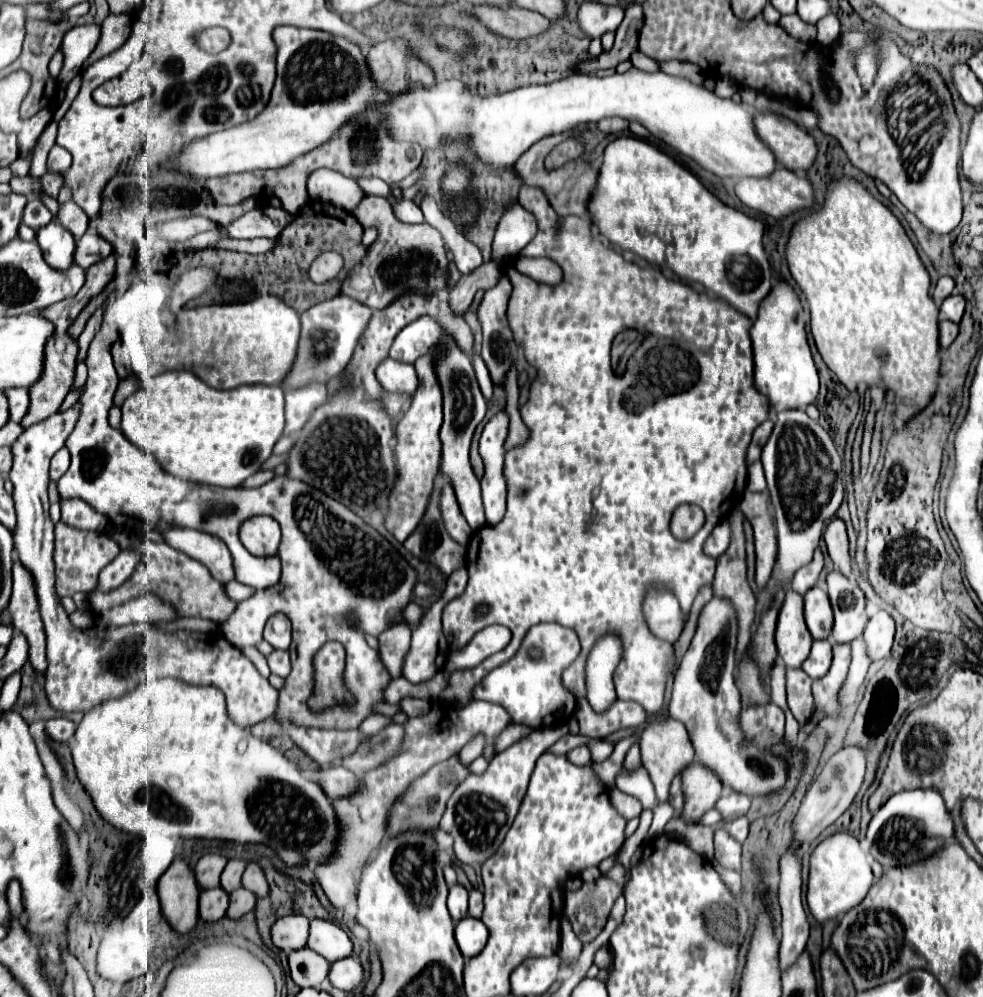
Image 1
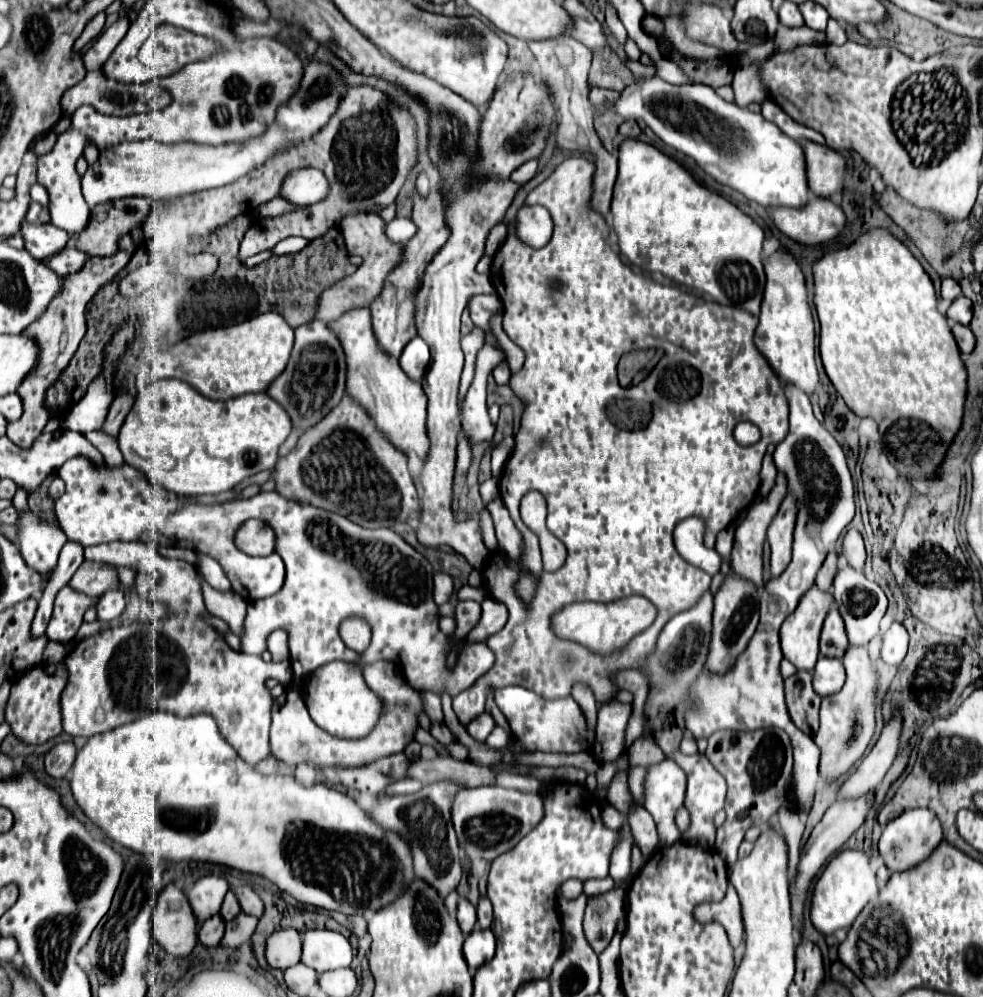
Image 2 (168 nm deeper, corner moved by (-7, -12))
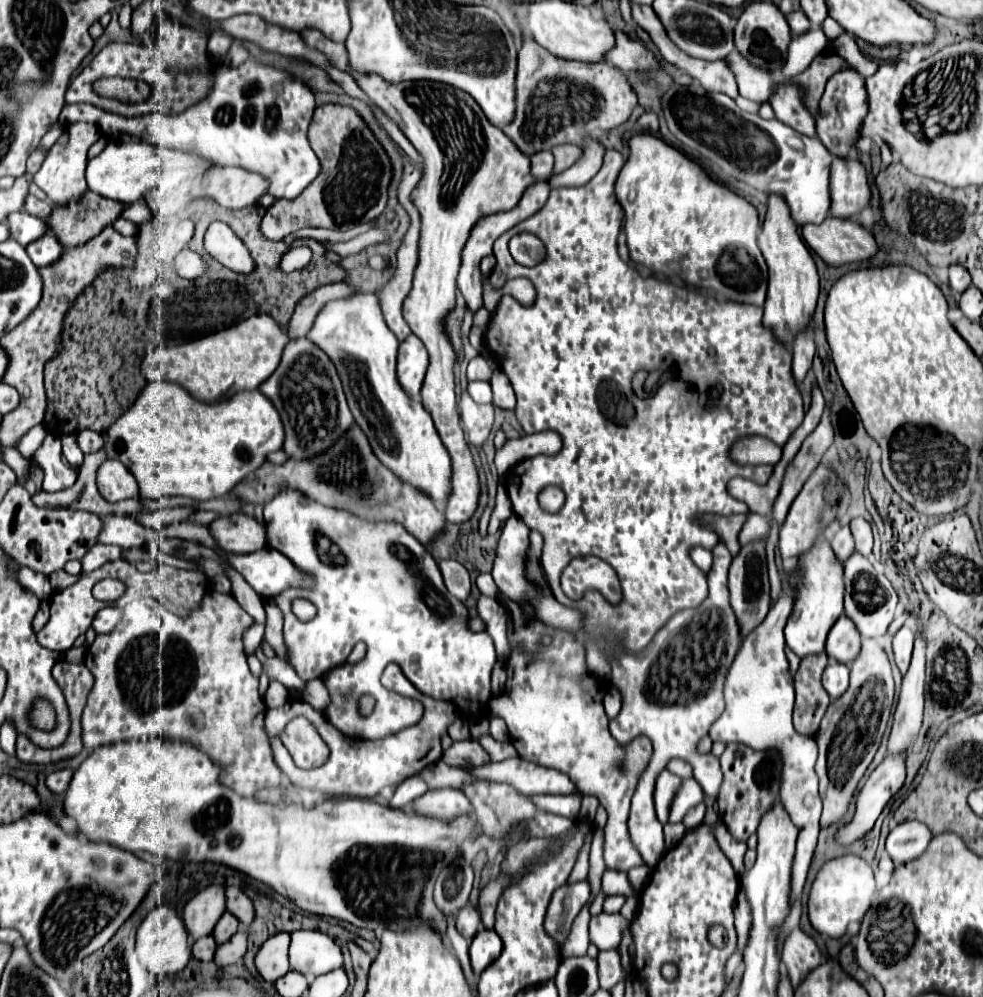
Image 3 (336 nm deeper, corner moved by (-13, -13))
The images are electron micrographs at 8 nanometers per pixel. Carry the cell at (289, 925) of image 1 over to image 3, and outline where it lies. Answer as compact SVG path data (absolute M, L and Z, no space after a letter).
M283 931L283 933L269 937L265 941L265 945L261 945L261 949L255 957L255 965L257 965L263 979L277 981L279 977L283 977L285 973L291 971L289 941L291 941L289 933Z

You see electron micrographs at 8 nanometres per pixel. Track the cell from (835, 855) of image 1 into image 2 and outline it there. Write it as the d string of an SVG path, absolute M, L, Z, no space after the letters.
M841 850L823 868L811 898L811 922L821 934L833 934L839 928L849 928L859 916L863 906L879 894L875 872L869 866L869 858L859 850Z

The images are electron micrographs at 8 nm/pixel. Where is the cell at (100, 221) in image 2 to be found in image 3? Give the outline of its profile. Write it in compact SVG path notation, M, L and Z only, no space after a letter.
M87 191L75 205L69 207L53 207L53 217L49 217L47 225L49 229L57 235L59 243L67 249L71 247L81 247L87 241L91 241L93 237L97 237L105 227L111 227L123 213L127 205L121 201L113 201L113 199L105 199L93 191Z

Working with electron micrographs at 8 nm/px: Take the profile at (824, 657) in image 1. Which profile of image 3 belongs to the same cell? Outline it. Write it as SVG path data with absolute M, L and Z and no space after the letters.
M829 659L827 667L823 671L823 687L829 693L831 701L841 697L849 687L849 667L835 659Z

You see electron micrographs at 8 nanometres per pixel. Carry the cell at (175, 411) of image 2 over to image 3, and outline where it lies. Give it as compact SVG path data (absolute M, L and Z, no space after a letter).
M161 381L149 383L137 405L123 413L119 421L109 427L109 457L119 459L137 479L139 497L161 501L163 497L191 497L195 501L207 501L229 493L241 479L259 469L267 455L281 449L285 441L285 429L273 403L261 391L237 393L227 401L207 405L191 397L181 385Z

